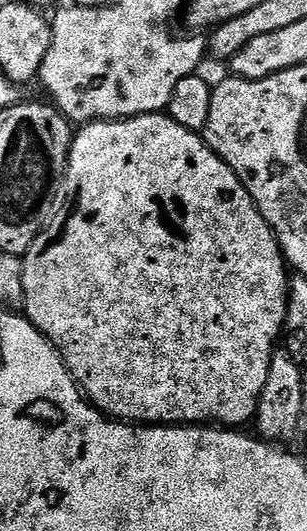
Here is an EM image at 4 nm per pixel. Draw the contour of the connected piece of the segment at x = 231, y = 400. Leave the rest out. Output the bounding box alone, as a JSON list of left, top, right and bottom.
[22,113,289,429]

